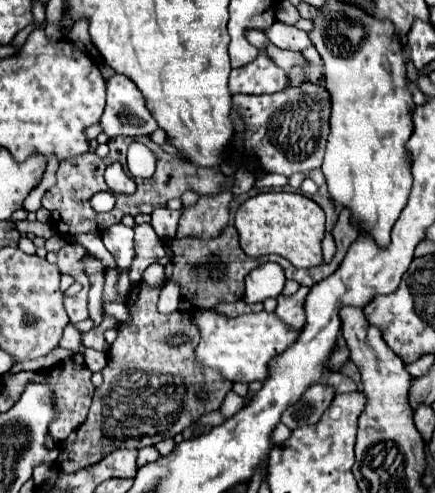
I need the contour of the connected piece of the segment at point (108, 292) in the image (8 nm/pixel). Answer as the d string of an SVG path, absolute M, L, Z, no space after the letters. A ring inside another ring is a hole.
M109 269L105 275L105 291L103 291L103 301L113 301L119 299L119 293L115 291L115 279L117 279L117 271Z

